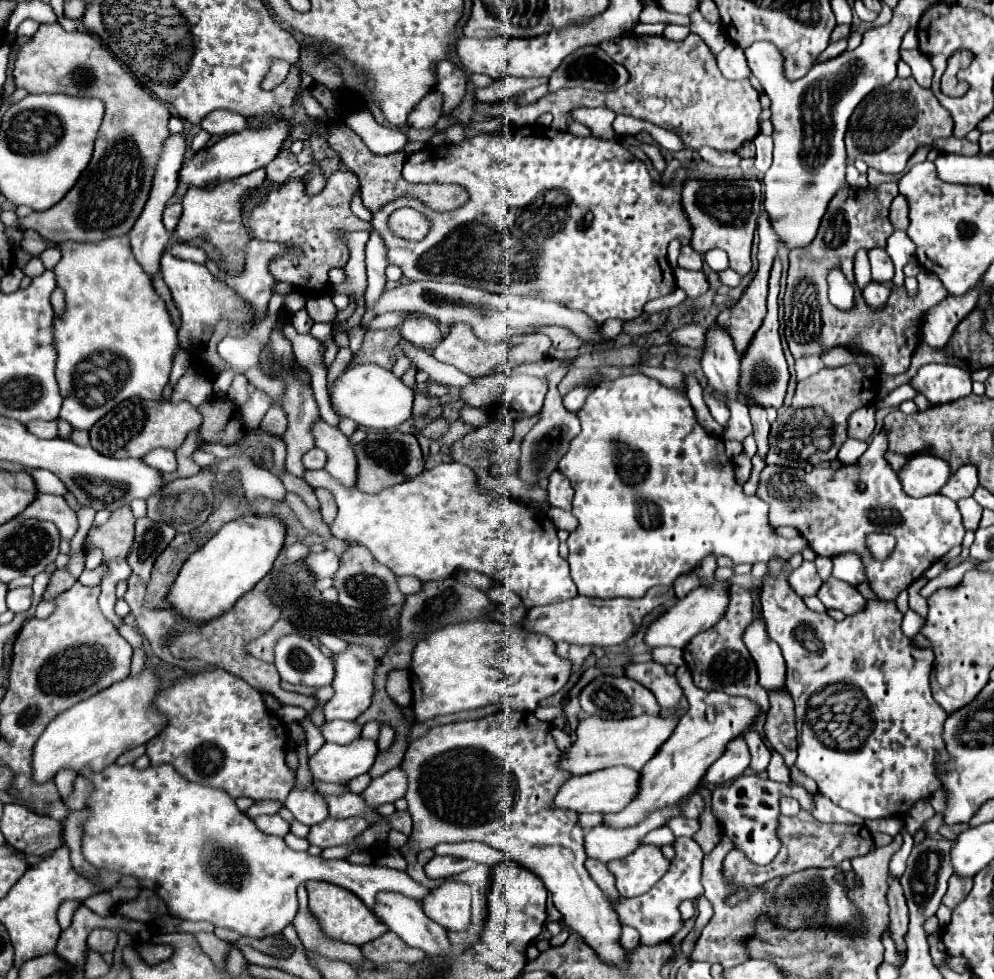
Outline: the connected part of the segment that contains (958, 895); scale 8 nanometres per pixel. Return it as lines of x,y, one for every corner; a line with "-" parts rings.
952,876
948,892
942,898
942,904
948,906
950,910
954,910
968,896
970,890
972,890
972,880
970,878
956,878
956,876

